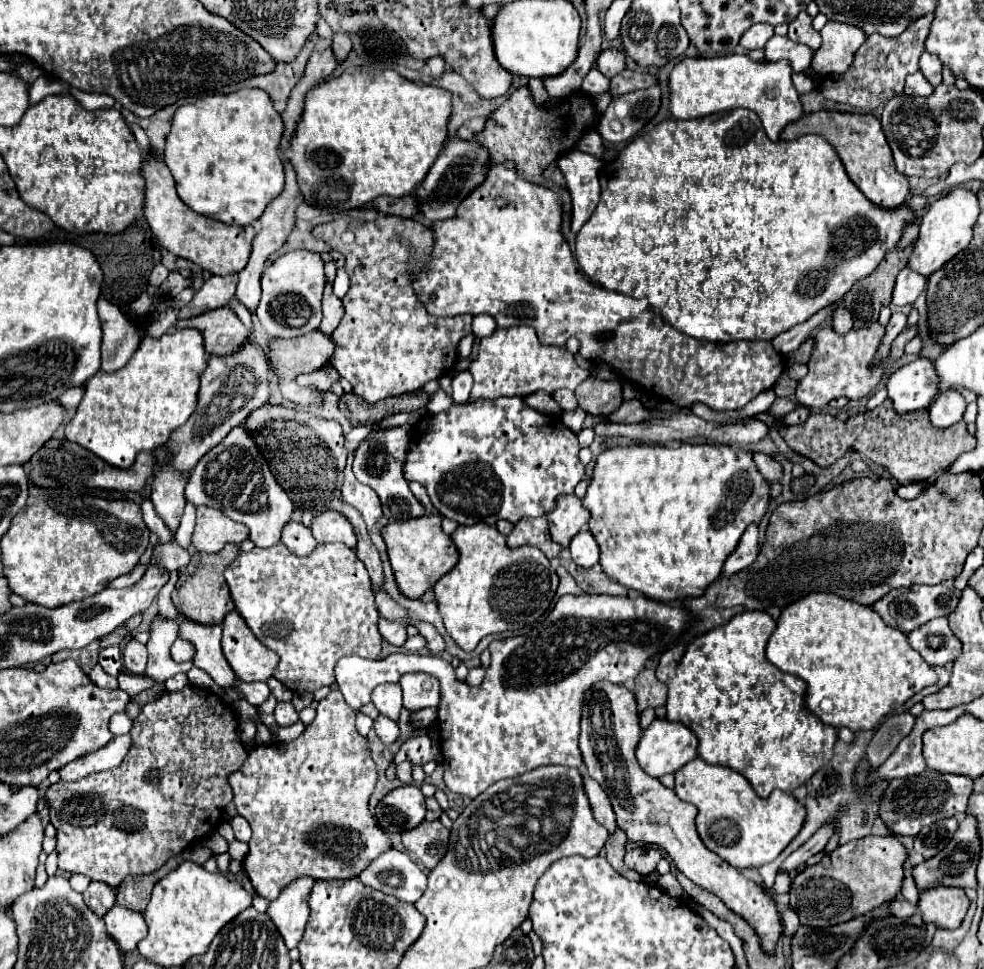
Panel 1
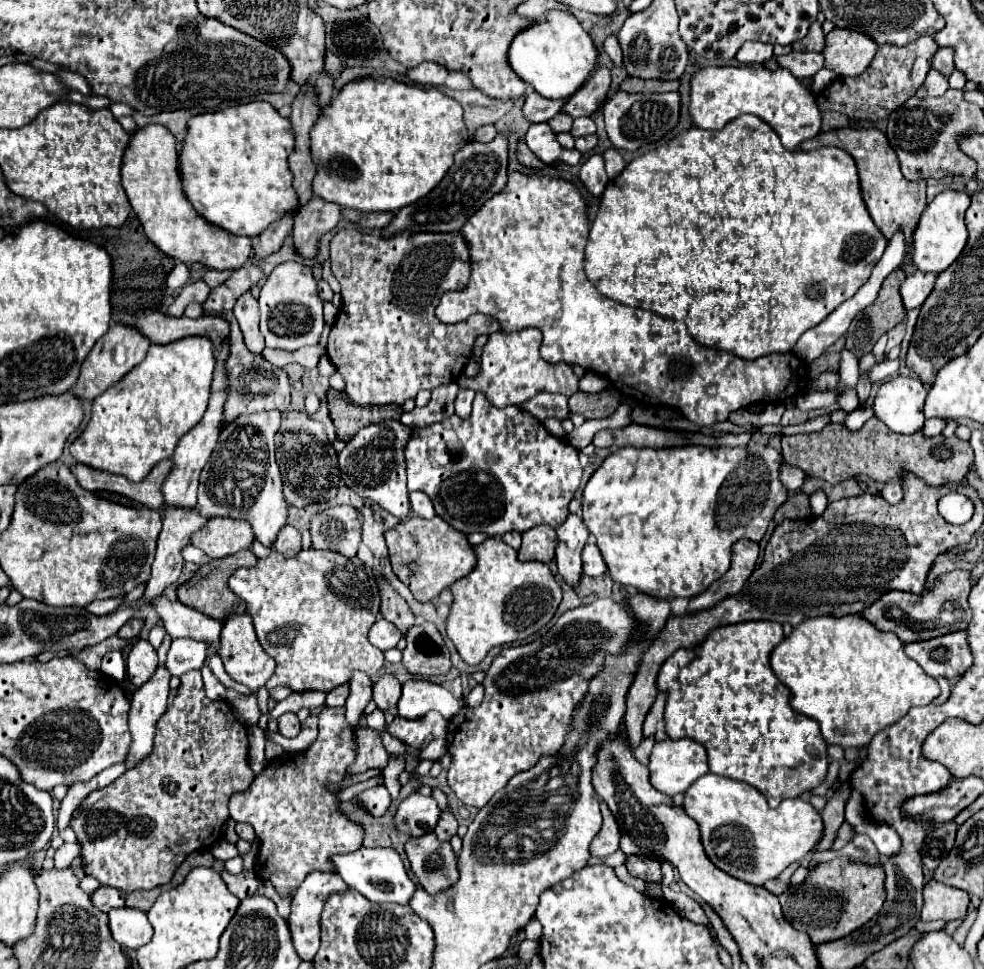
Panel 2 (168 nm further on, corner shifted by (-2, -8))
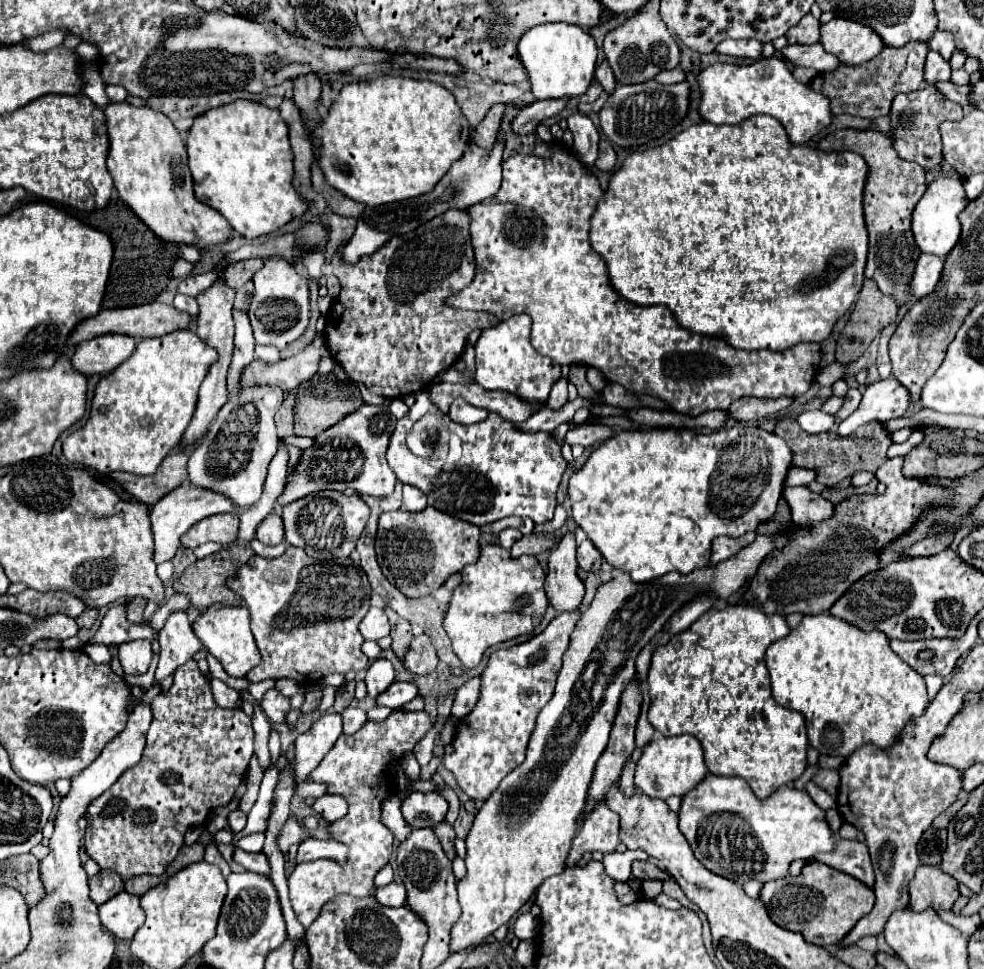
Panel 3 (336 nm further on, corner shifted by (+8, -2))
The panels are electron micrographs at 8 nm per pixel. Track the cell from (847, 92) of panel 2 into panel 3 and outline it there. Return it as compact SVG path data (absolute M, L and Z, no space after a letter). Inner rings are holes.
M907 43L903 49L885 47L877 57L861 65L841 65L831 73L821 73L811 81L811 87L831 99L833 115L857 115L867 119L885 117L891 111L891 101L897 93L911 93L923 85L923 65L929 47L927 43Z

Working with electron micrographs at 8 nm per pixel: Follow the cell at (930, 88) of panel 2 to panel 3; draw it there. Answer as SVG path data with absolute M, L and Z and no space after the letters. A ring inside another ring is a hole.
M929 51L927 61L925 61L925 81L929 85L933 85L937 81L949 81L949 79L951 79L949 61L941 59L941 55L937 55L937 51Z

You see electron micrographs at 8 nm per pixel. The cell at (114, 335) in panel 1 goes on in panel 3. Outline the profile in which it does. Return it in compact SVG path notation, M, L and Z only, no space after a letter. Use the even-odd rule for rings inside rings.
M107 333L95 339L83 341L75 347L71 357L73 367L85 375L109 373L121 365L135 351L135 339L131 335Z

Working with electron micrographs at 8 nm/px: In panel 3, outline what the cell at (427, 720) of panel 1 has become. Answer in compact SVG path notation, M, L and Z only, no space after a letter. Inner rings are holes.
M393 711L381 723L367 721L357 733L341 735L329 755L325 755L323 761L311 771L311 779L315 783L325 783L327 793L341 795L349 803L347 815L329 823L329 837L345 843L349 847L349 855L345 865L333 863L331 859L317 859L299 863L291 873L291 905L305 929L319 917L323 905L329 903L329 899L337 895L367 897L373 893L373 879L377 875L377 869L389 863L393 847L393 833L381 823L383 801L389 795L397 793L391 765L397 763L405 753L413 751L413 747L425 737L431 727L433 721L425 711Z

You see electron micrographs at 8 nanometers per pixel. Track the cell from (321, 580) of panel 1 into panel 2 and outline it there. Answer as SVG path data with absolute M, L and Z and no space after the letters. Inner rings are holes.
M273 549L267 557L259 559L255 567L237 569L229 577L231 591L247 603L247 613L253 619L255 633L259 637L261 647L267 655L277 661L277 669L273 677L267 681L267 689L277 685L287 685L291 691L331 691L333 687L349 681L353 671L365 671L375 677L383 667L383 653L375 649L367 633L371 625L377 621L379 613L379 591L373 577L373 571L365 567L357 557L349 559L335 551L317 551L307 549L297 557L283 557L277 549ZM337 591L365 591L365 607L353 597L353 593L337 593Z

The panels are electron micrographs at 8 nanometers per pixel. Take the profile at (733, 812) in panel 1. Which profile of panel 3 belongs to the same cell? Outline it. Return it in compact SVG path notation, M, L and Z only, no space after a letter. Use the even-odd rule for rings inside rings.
M711 773L683 797L679 811L679 829L687 837L695 857L703 863L703 867L739 885L743 885L749 879L755 879L759 883L781 879L789 873L789 865L795 859L809 861L817 853L829 853L835 849L833 831L827 823L825 811L805 791L783 785L777 791L773 791L773 795L769 795L767 799L757 799L745 779L715 777Z

